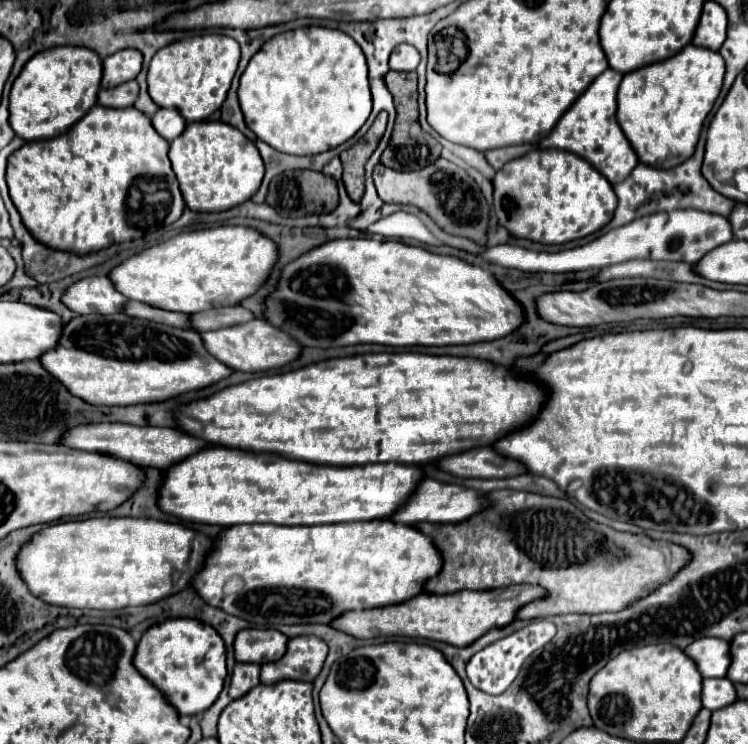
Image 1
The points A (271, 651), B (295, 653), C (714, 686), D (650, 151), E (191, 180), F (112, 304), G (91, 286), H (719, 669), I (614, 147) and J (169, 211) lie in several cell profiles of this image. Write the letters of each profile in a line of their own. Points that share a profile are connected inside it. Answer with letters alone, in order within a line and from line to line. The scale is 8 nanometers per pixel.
A
B
C
D
E
F G
H
I
J

